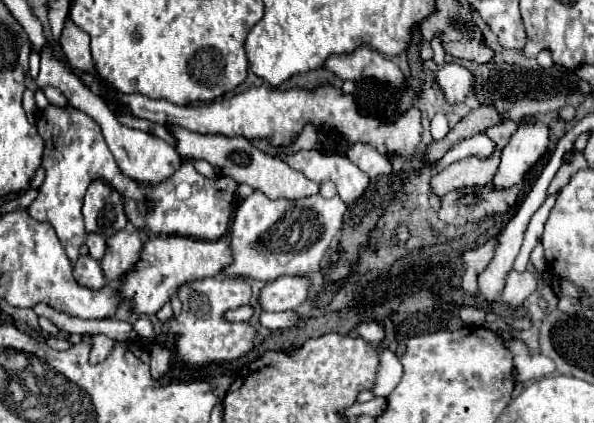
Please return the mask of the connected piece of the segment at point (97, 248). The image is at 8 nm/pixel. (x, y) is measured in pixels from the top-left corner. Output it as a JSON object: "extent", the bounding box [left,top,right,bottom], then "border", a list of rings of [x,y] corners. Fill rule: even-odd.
{"extent":[87,235,105,261],"border":[[[87,235],[87,247],[89,247],[89,255],[97,261],[103,259],[105,255],[105,239],[101,239],[101,235]]]}

